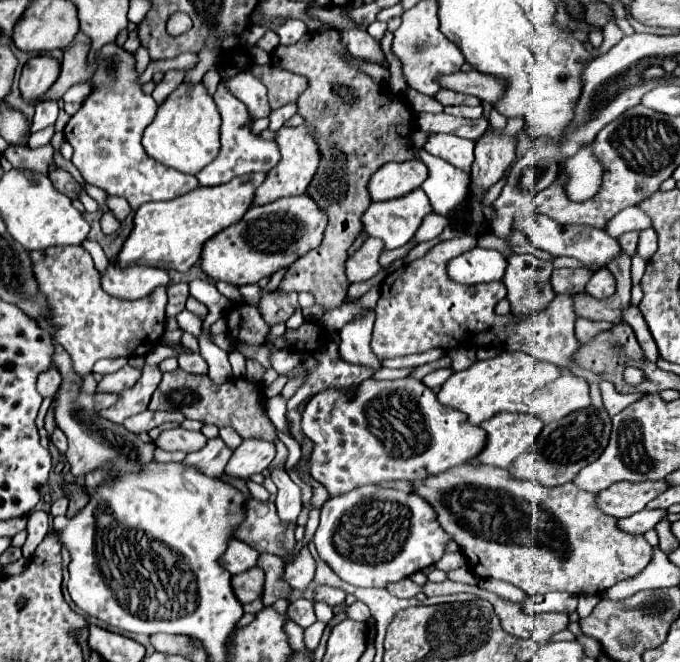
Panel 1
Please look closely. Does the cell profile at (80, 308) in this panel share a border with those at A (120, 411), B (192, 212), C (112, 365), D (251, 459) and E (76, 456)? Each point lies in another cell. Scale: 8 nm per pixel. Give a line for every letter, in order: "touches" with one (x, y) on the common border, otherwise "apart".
A: touches (153, 348)
B: apart
C: touches (109, 357)
D: apart
E: touches (69, 357)

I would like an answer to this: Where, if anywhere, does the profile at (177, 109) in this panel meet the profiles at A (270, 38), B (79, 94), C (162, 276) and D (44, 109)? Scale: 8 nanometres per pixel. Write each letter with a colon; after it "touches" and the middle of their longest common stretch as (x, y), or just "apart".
A: apart
B: apart
C: apart
D: apart

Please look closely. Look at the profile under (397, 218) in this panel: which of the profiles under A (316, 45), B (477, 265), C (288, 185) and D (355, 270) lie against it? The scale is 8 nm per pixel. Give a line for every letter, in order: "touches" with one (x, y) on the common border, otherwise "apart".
A: touches (362, 215)
B: apart
C: apart
D: touches (379, 239)

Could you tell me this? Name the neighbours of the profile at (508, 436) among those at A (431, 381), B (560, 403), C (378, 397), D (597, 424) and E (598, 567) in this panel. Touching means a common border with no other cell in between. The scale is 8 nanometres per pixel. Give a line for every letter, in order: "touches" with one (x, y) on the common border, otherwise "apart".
A: apart
B: touches (533, 418)
C: touches (484, 442)
D: touches (518, 456)
E: touches (488, 465)

